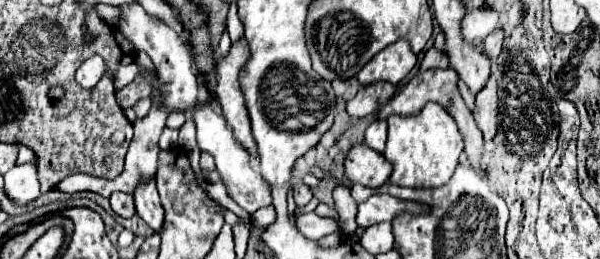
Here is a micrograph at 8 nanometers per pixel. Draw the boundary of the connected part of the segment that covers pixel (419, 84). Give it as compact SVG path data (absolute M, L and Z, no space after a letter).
M447 68L447 70L427 70L427 72L421 72L421 74L415 74L399 94L395 94L377 114L379 114L379 120L385 120L387 116L391 114L401 114L401 116L409 116L409 114L415 114L419 112L427 102L439 102L443 108L447 108L447 112L453 114L461 134L463 134L463 140L465 140L465 154L467 158L471 160L473 166L479 164L481 160L481 154L483 154L483 136L481 136L481 130L477 128L475 120L473 120L473 114L469 112L469 108L465 106L461 94L459 94L459 88L457 88L457 72L453 68Z

